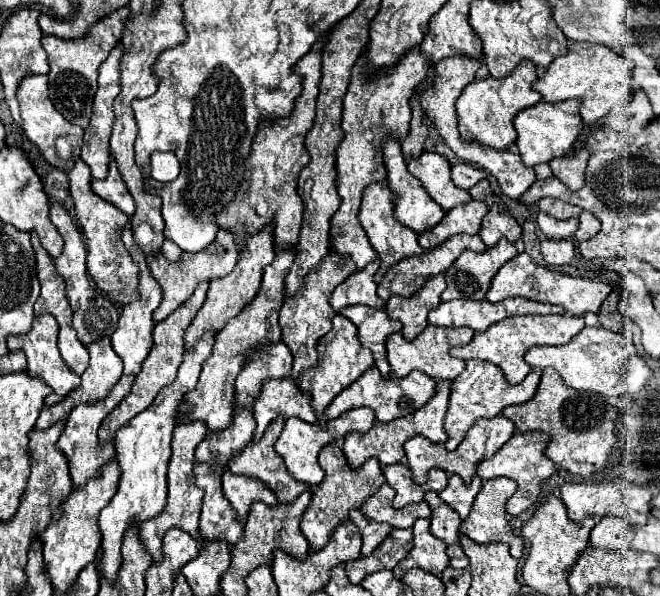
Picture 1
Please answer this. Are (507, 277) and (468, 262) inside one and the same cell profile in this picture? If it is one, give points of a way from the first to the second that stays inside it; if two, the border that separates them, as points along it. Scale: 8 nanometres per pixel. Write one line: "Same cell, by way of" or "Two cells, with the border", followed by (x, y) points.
Two cells, with the border (486, 300), (495, 275), (497, 275), (507, 261), (516, 257), (518, 253)

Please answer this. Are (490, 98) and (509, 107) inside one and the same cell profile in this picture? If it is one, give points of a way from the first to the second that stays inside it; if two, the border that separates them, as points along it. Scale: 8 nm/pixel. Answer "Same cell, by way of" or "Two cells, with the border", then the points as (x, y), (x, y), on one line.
Same cell, by way of (504, 110)

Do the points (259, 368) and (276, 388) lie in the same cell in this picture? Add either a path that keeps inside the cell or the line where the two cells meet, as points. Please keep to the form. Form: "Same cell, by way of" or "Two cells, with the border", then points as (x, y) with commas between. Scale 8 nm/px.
Two cells, with the border (252, 411), (255, 401), (259, 398), (260, 392), (263, 390), (263, 383), (265, 381), (271, 379), (286, 379), (287, 377), (290, 377)

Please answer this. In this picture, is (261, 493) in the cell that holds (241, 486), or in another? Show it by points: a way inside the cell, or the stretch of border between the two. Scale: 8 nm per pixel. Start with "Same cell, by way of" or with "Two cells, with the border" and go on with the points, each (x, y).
Same cell, by way of (250, 493)

